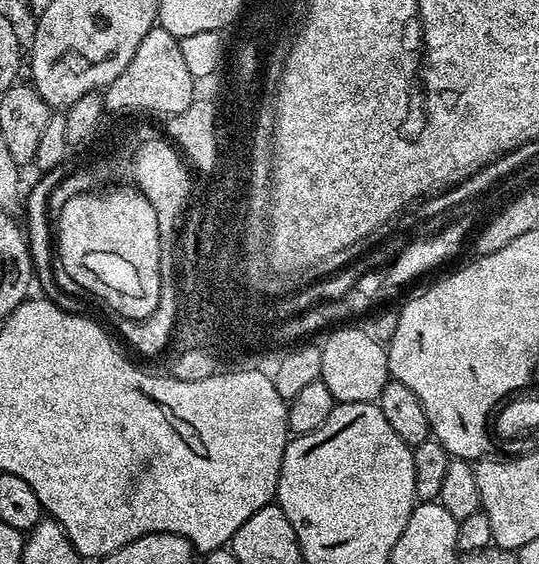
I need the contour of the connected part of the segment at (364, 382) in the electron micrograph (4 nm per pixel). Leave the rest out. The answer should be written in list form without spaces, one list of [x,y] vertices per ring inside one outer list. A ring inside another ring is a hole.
[[[357,325],[338,326],[324,336],[325,343],[320,344],[323,353],[320,379],[331,389],[337,403],[372,403],[390,381],[389,357],[382,344],[376,343],[360,326],[353,326]]]

